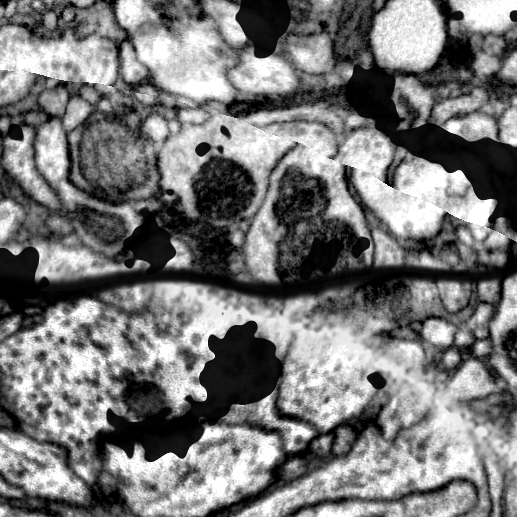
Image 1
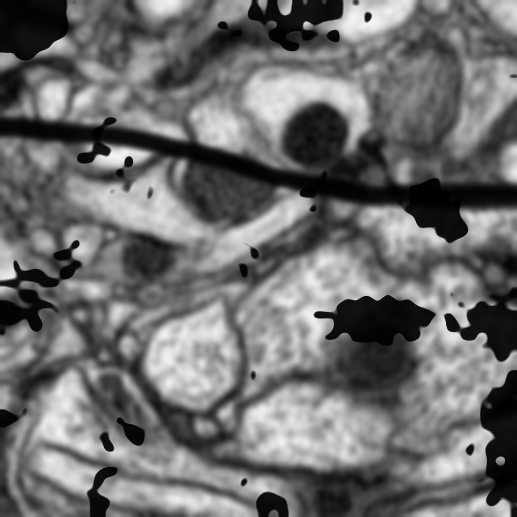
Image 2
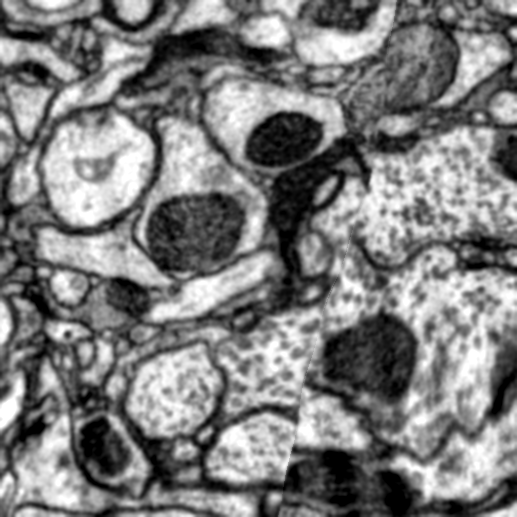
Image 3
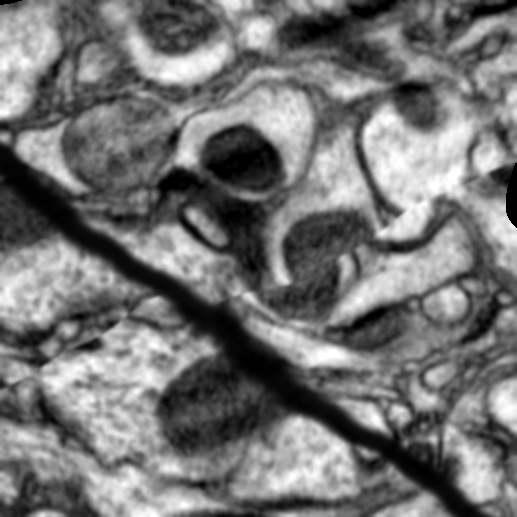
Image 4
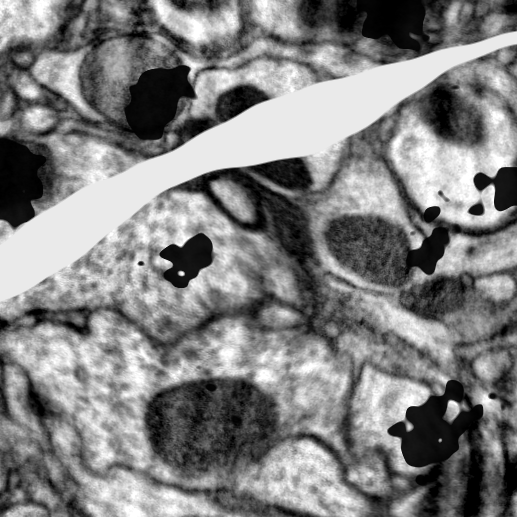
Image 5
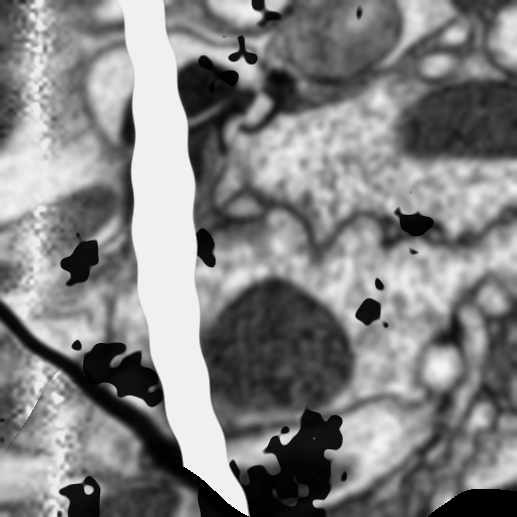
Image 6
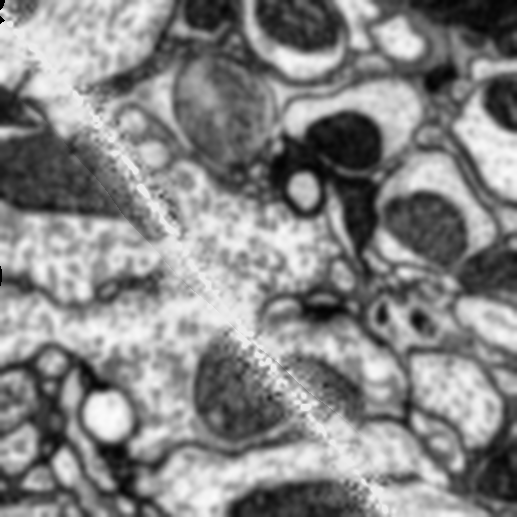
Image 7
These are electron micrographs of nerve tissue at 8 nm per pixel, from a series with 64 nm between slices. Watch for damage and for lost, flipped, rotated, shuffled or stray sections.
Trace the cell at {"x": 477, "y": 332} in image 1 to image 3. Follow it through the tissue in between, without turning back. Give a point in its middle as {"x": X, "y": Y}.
{"x": 30, "y": 314}

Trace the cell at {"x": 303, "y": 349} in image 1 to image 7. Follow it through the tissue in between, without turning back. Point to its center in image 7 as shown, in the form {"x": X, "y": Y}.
{"x": 461, "y": 393}

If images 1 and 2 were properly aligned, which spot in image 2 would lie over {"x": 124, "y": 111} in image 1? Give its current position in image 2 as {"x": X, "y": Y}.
{"x": 405, "y": 51}

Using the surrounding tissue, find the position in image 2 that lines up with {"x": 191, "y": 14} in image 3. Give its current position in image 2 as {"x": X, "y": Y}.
{"x": 222, "y": 1}

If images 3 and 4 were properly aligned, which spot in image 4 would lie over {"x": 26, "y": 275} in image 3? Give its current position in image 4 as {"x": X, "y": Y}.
{"x": 486, "y": 284}

